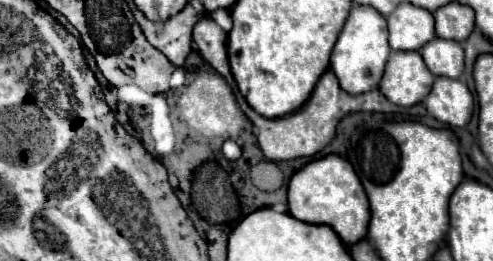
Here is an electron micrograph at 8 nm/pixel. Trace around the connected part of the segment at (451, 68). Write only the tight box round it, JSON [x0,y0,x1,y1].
[420,38,464,78]

